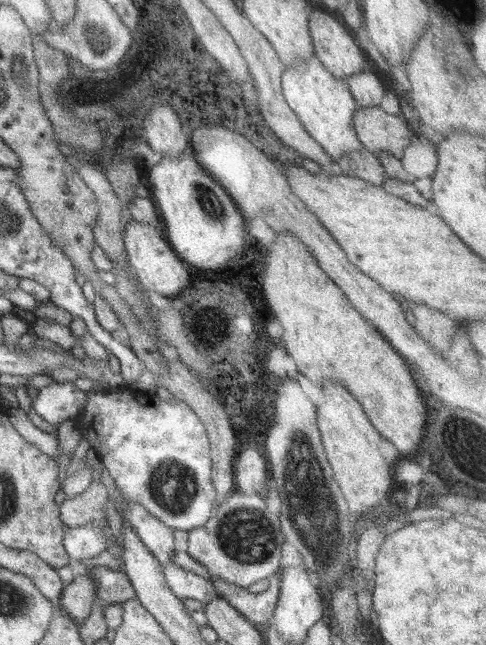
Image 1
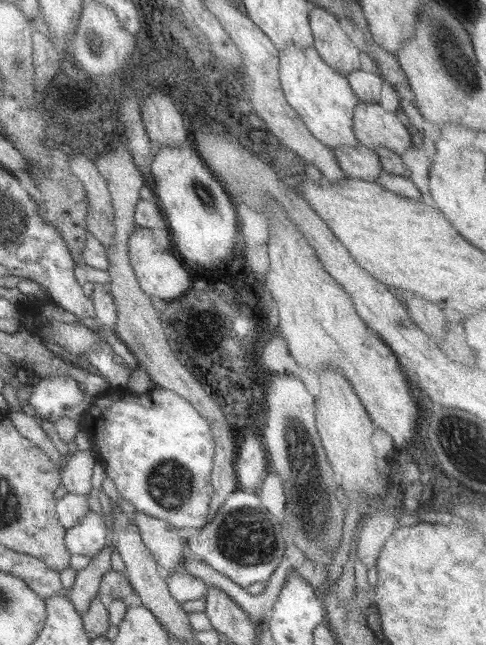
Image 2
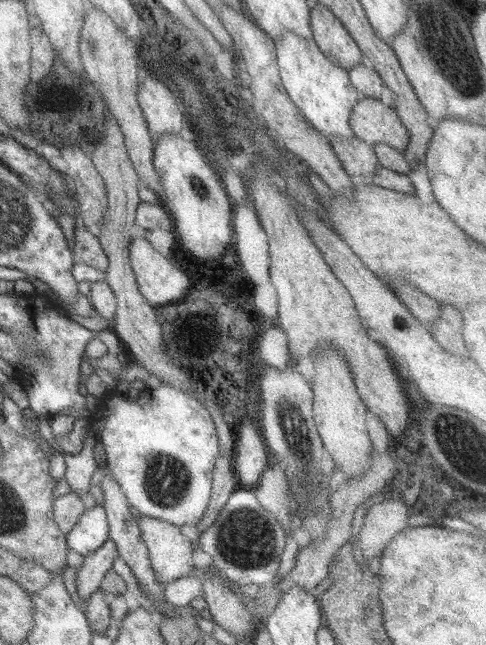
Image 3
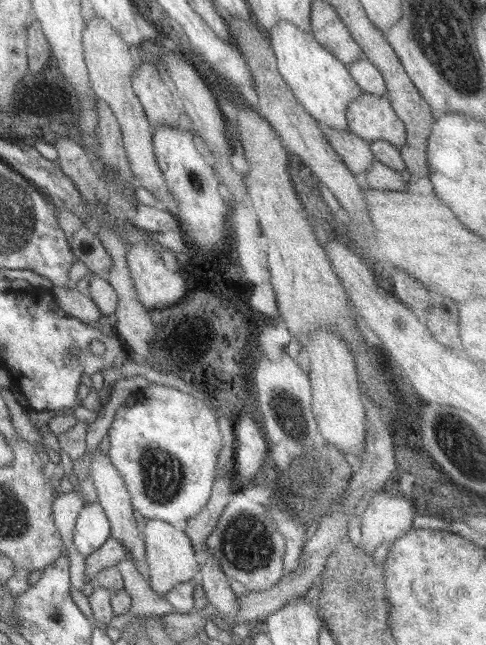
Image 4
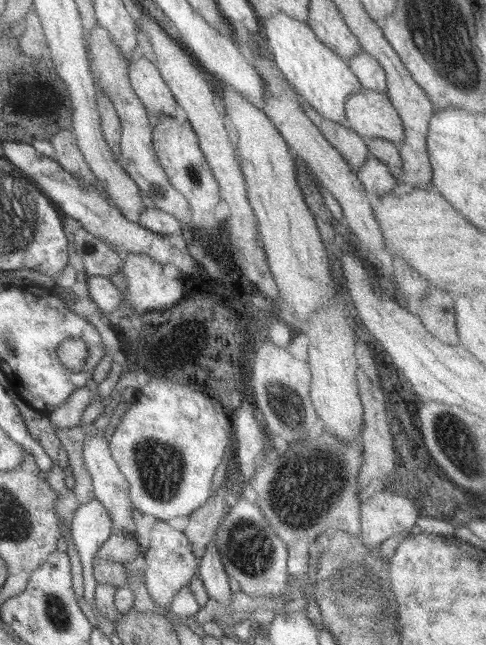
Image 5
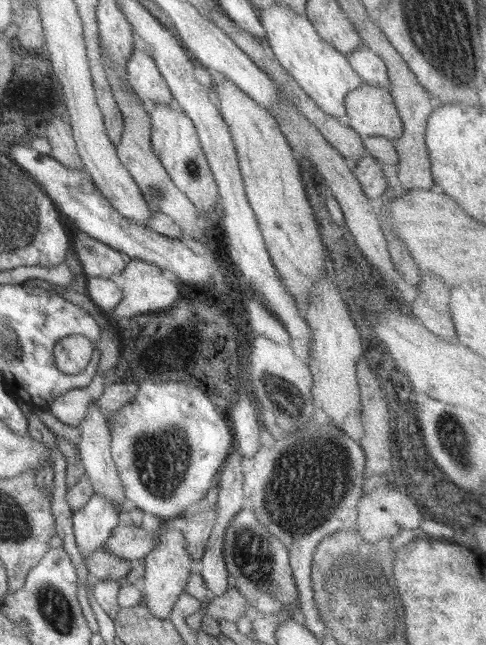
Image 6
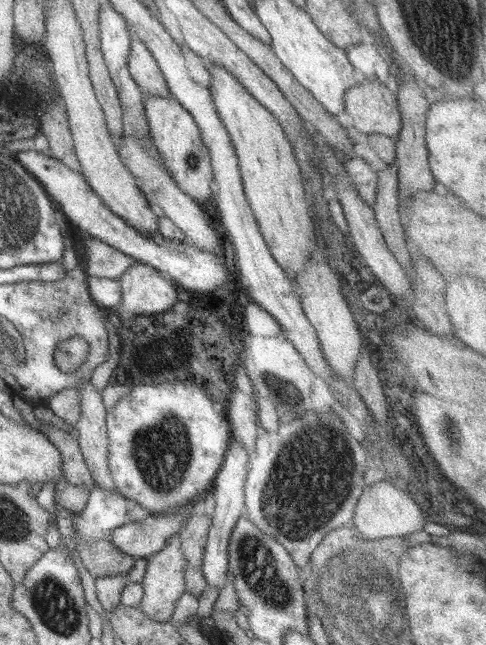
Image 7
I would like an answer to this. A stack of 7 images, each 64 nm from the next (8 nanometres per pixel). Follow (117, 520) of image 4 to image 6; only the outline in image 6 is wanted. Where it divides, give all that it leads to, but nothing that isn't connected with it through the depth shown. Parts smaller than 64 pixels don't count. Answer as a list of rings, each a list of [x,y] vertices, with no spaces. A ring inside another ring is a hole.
[[[92,399],[88,403],[87,414],[78,426],[82,434],[80,443],[78,443],[79,455],[85,472],[90,478],[94,492],[104,495],[106,501],[112,501],[116,505],[116,509],[118,509],[118,514],[121,514],[128,511],[131,505],[126,496],[124,496],[124,484],[120,480],[120,474],[116,470],[116,464],[114,464],[110,452],[111,434],[108,430],[108,425],[106,425],[109,417],[102,413],[102,411],[98,411],[98,407],[95,406],[94,402],[96,402],[96,399]]]

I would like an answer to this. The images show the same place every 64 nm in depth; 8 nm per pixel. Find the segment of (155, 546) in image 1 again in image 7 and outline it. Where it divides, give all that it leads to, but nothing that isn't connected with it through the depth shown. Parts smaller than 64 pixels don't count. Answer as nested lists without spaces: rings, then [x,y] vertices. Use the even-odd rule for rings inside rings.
[[[178,534],[170,536],[166,540],[166,546],[160,552],[147,557],[147,568],[141,582],[144,596],[139,604],[142,612],[146,612],[146,616],[150,616],[152,620],[158,620],[158,622],[171,621],[179,598],[186,593],[184,580],[186,566],[190,565],[188,560],[184,558],[184,552],[180,550],[180,536]]]

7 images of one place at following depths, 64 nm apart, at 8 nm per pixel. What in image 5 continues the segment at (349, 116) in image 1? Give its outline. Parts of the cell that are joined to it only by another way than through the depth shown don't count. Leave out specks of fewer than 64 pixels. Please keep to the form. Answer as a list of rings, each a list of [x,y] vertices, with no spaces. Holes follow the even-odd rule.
[[[282,11],[262,20],[262,28],[277,67],[297,94],[302,95],[306,104],[326,119],[347,125],[344,112],[346,99],[363,89],[348,61],[318,40],[309,23],[300,22]]]

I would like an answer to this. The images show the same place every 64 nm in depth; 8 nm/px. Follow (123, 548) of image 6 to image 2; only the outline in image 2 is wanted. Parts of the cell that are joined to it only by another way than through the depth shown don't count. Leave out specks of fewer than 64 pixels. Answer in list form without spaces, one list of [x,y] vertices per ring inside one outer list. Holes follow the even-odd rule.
[[[107,543],[84,569],[75,574],[75,582],[70,591],[65,591],[76,611],[84,616],[94,597],[99,595],[102,576],[111,569],[112,548],[114,543]]]

